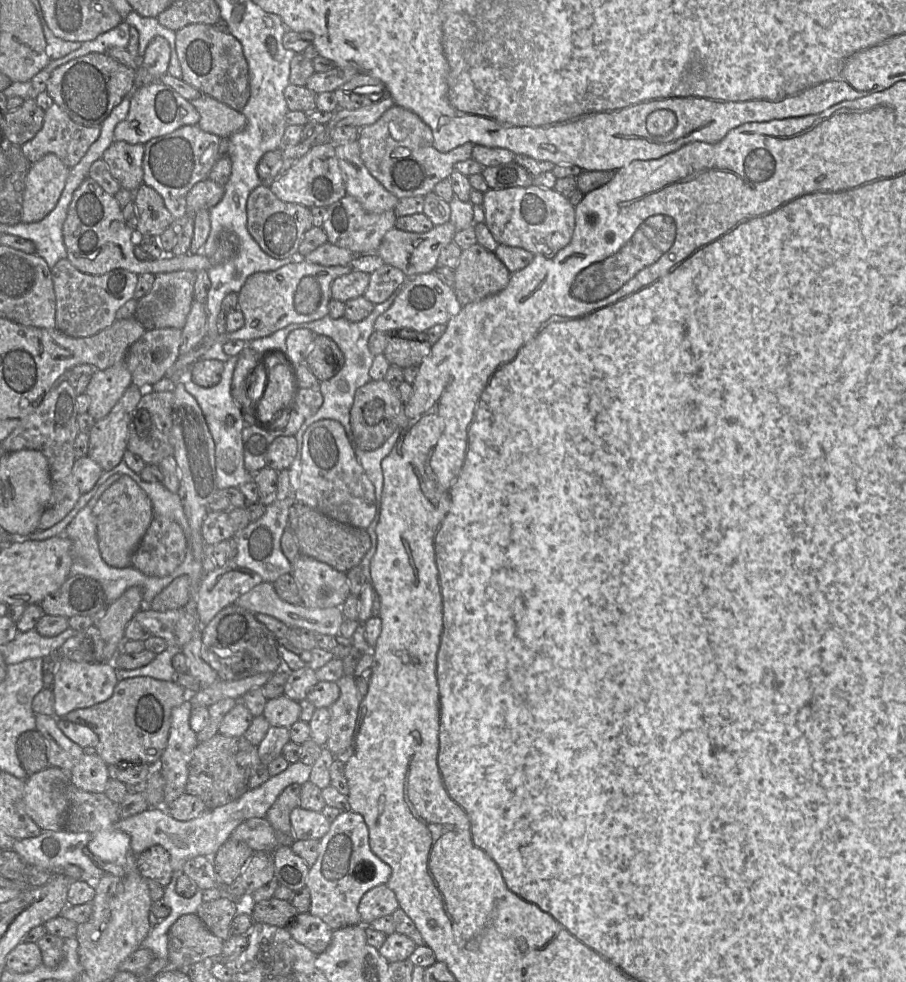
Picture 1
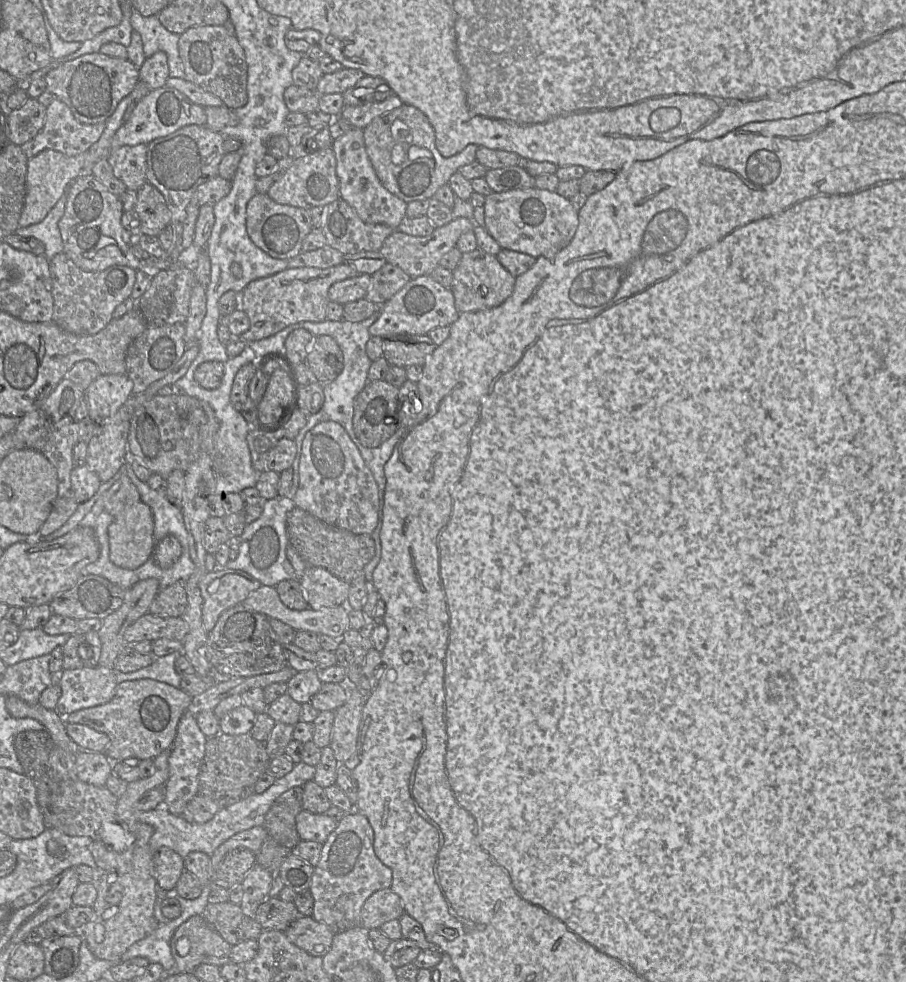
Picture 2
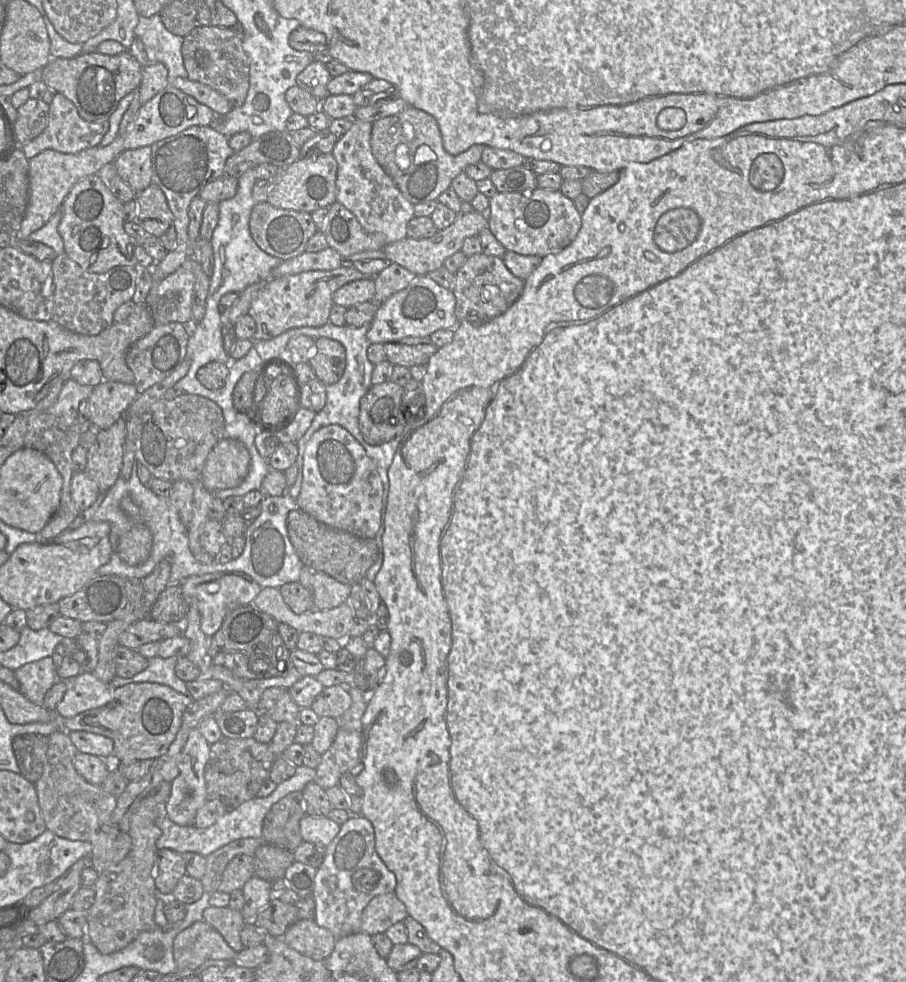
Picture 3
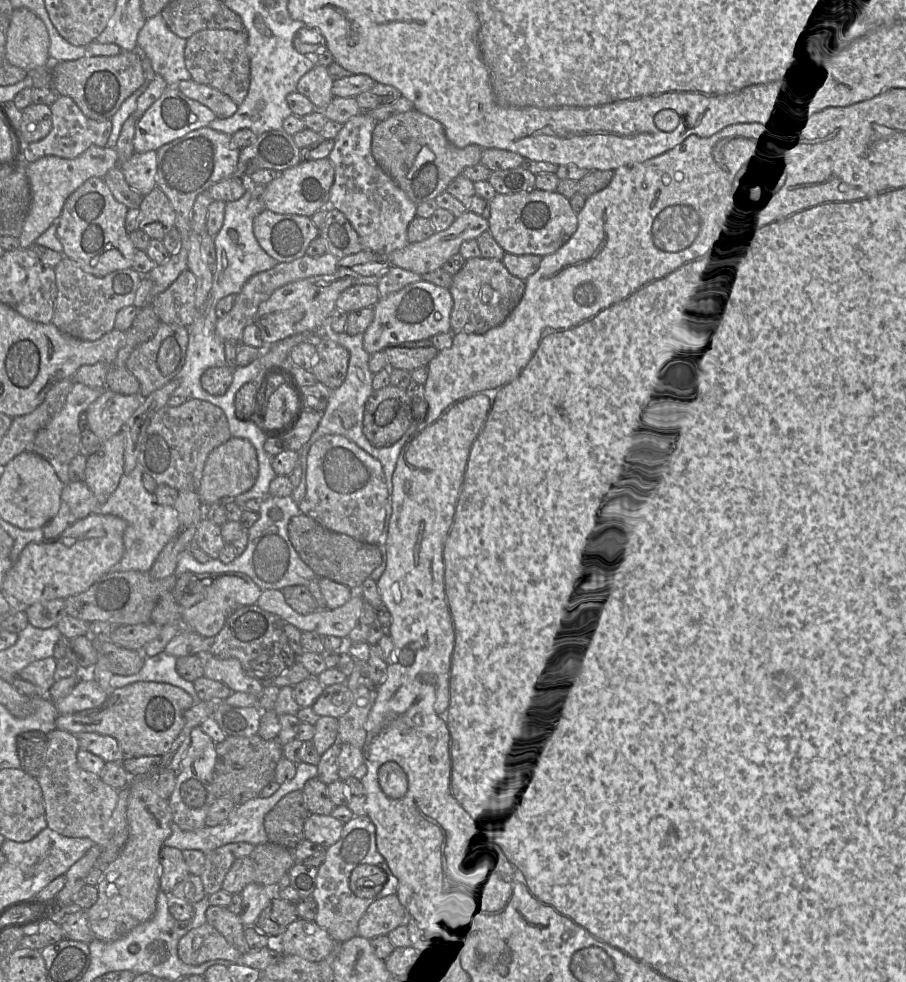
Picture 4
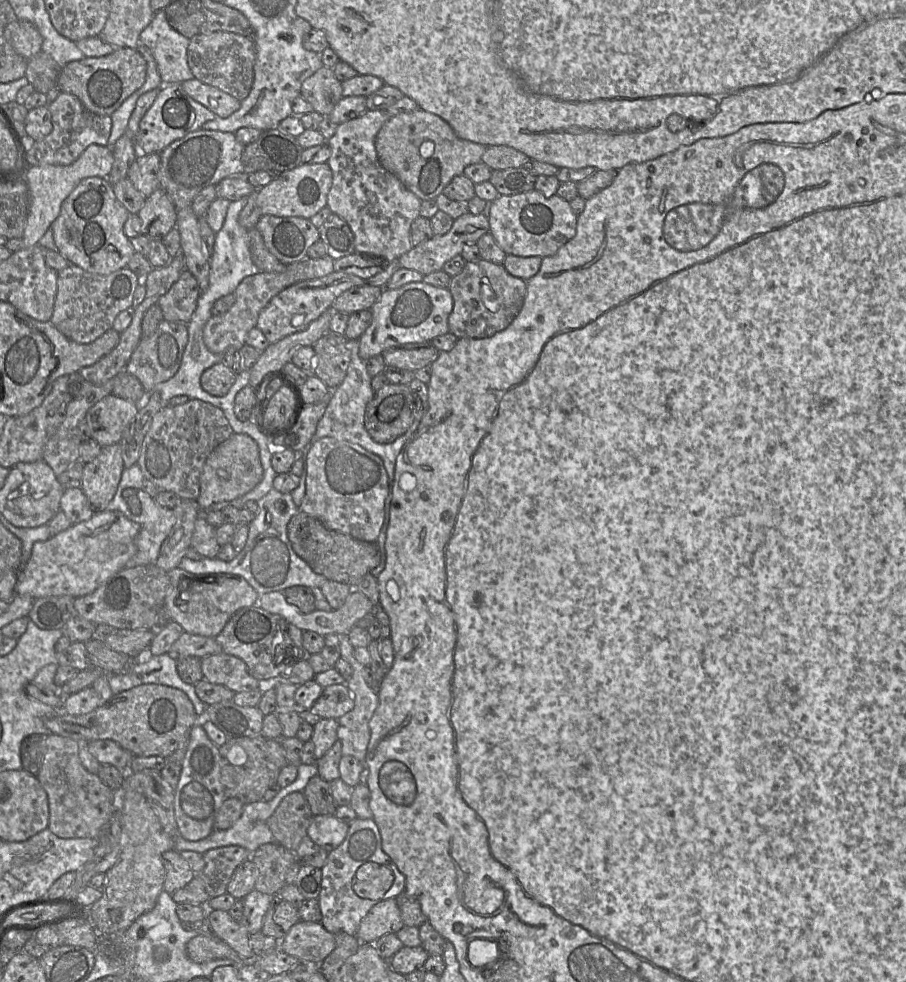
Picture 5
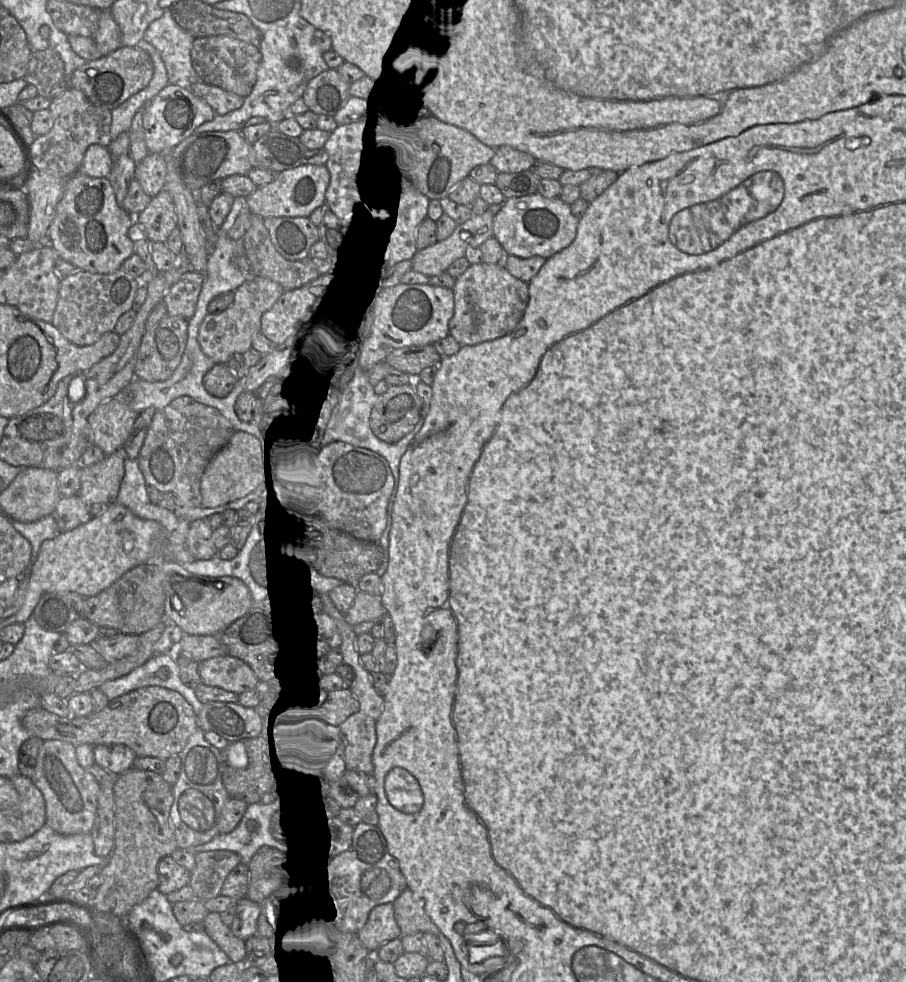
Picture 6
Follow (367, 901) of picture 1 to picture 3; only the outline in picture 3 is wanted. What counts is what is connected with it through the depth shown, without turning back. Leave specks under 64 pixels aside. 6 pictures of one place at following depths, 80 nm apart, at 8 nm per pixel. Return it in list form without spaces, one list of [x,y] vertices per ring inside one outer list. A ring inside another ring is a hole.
[[[394,892],[378,895],[363,910],[360,930],[370,936],[385,933],[407,916],[405,905]]]

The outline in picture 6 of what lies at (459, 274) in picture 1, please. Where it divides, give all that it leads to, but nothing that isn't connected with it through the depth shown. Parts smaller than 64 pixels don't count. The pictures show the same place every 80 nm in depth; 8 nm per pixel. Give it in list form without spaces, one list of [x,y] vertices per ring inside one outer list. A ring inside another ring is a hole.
[[[482,262],[471,264],[455,279],[454,313],[449,335],[462,346],[479,344],[505,336],[518,326],[529,302],[527,282],[514,277],[506,267]]]

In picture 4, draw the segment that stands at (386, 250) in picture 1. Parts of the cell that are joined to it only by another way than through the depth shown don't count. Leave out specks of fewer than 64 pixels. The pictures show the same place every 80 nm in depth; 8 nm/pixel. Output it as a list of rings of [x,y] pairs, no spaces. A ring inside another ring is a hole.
[[[467,210],[462,215],[455,218],[453,223],[445,230],[435,232],[429,238],[415,243],[407,243],[401,249],[392,252],[389,255],[389,261],[392,266],[414,272],[420,276],[442,268],[443,264],[453,255],[459,253],[460,247],[464,241],[477,239],[483,232],[489,229],[488,219],[483,215],[476,214]]]

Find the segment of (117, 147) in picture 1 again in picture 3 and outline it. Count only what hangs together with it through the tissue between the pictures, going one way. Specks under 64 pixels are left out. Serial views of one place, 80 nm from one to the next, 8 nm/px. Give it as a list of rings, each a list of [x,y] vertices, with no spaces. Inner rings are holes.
[[[151,146],[124,150],[113,162],[119,176],[137,194],[152,183],[151,154]]]

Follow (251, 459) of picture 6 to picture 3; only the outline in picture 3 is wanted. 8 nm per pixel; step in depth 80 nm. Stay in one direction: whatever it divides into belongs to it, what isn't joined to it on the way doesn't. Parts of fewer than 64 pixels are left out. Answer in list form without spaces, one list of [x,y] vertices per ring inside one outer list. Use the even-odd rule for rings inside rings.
[[[223,438],[210,452],[201,483],[211,493],[240,486],[248,475],[251,456],[239,440]]]

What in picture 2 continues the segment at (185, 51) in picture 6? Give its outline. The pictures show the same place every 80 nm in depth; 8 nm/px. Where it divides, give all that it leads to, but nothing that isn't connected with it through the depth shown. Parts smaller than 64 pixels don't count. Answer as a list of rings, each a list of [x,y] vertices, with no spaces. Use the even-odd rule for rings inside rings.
[[[136,9],[131,15],[131,26],[141,35],[146,58],[158,51],[166,53],[169,76],[185,79],[184,66],[178,48],[180,35],[168,31],[161,24],[157,15],[144,17]]]

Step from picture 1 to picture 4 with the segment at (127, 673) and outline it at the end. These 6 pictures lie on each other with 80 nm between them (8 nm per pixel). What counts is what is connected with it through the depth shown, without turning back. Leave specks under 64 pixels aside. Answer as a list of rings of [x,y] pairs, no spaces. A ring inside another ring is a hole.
[[[161,652],[152,657],[145,657],[143,667],[136,674],[129,676],[112,675],[110,687],[117,689],[138,681],[168,683],[186,691],[196,703],[199,700],[193,683],[183,679],[176,671],[176,659],[173,655]]]

